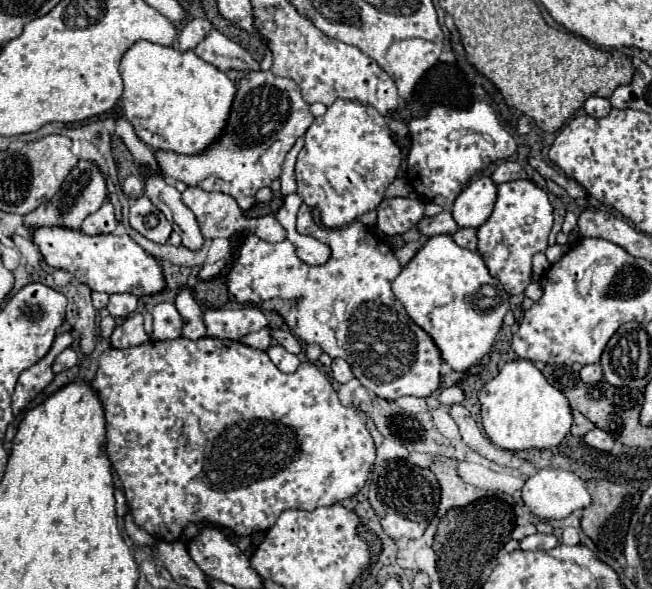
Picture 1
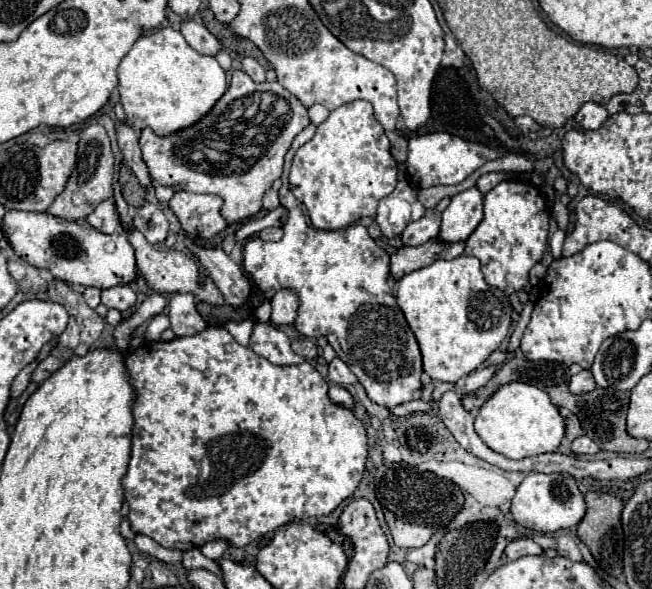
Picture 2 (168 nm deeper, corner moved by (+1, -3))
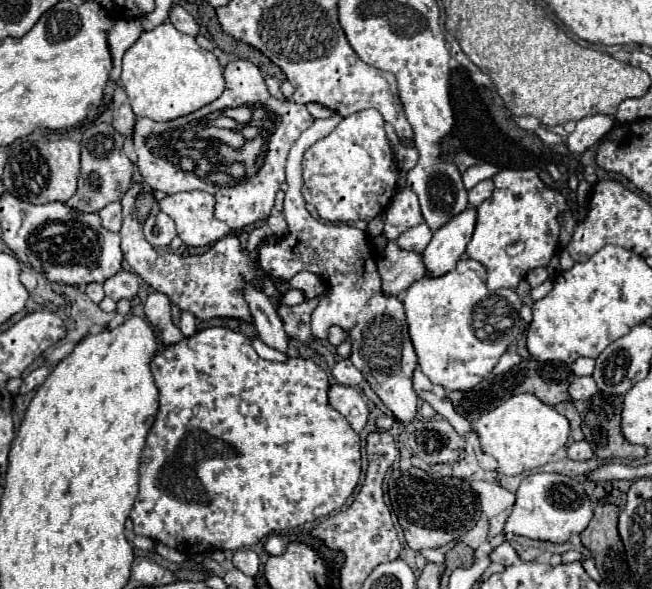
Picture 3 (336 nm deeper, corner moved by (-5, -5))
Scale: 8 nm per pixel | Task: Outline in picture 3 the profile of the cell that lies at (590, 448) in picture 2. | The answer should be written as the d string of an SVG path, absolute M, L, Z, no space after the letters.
M577 441L577 443L571 443L567 447L567 455L571 459L581 461L581 459L591 459L595 453L593 453L593 449L591 449L591 445L587 441Z

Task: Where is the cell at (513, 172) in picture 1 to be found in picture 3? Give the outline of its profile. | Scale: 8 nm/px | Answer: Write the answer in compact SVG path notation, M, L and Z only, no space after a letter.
M485 179L481 183L477 183L471 191L469 191L469 203L473 207L479 207L485 199L489 199L489 195L493 195L493 181Z

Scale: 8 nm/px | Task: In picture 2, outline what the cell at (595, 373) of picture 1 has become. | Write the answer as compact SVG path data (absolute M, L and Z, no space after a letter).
M581 371L581 373L573 375L569 381L569 391L575 395L581 395L581 393L587 393L593 389L595 389L595 381L593 381L589 371Z

